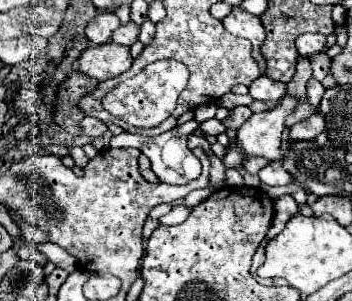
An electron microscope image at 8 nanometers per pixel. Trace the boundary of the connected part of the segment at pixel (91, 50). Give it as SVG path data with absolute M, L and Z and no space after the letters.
M108 41L106 45L90 45L88 49L84 49L78 57L78 63L82 73L104 81L130 69L132 55L126 45L116 45L114 41Z

